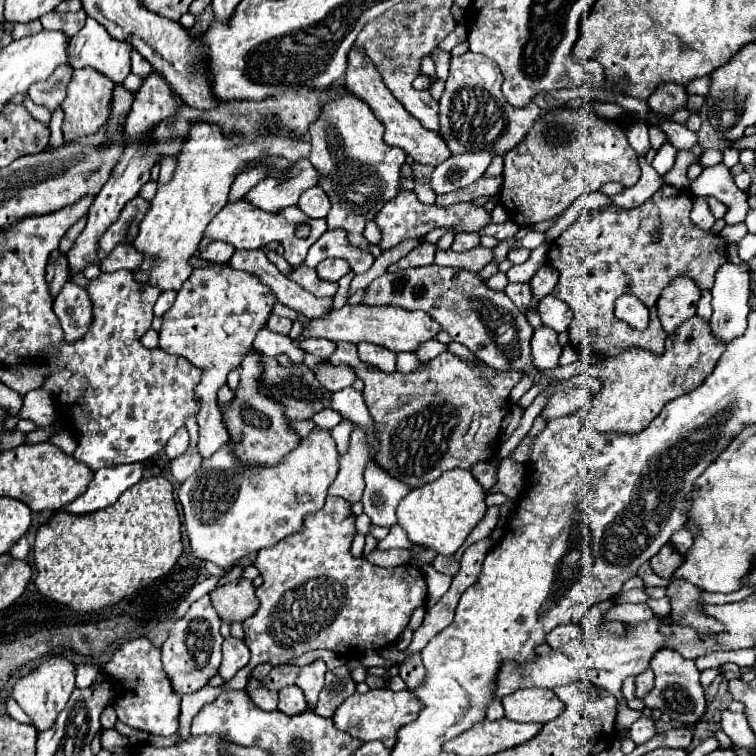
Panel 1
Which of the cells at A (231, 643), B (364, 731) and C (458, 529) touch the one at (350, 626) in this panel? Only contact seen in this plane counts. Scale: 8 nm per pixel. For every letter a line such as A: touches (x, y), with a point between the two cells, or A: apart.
A: touches (249, 650)
B: apart
C: apart

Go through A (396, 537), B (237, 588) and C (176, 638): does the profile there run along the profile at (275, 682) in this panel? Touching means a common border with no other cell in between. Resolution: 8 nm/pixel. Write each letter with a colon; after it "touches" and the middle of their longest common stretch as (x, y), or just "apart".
A: apart
B: apart
C: apart

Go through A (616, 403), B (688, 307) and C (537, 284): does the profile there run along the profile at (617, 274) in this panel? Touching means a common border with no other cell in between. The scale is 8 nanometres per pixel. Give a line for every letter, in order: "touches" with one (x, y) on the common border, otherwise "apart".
A: touches (641, 349)
B: touches (660, 294)
C: touches (557, 275)

